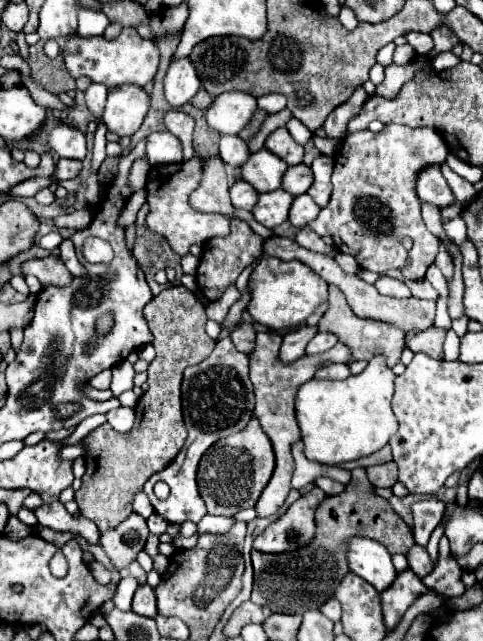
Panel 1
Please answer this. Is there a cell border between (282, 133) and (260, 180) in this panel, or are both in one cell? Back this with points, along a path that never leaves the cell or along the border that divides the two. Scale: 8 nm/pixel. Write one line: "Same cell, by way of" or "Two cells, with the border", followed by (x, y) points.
Two cells, with the border (264, 147), (267, 150), (269, 150), (269, 152), (272, 152), (275, 156), (281, 158), (281, 160), (284, 160), (288, 164), (288, 166)

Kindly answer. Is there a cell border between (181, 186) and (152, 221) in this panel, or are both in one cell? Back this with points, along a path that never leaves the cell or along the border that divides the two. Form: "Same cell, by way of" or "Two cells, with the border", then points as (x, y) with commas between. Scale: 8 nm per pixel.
Same cell, by way of (166, 199)

